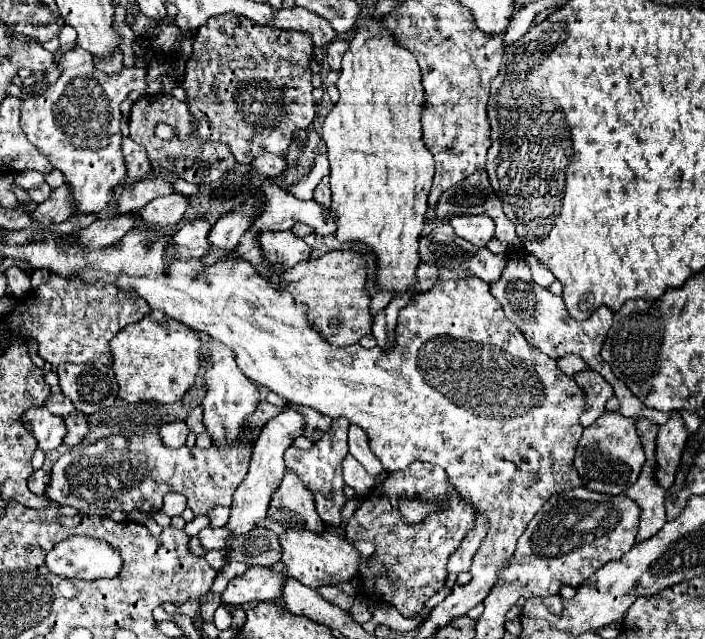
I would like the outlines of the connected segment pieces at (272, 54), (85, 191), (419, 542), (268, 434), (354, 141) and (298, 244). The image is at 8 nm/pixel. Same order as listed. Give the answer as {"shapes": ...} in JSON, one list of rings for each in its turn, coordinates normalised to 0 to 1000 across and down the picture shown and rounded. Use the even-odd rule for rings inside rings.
{"shapes":[[[[319,20],[319,23],[308,23],[302,30],[296,30],[291,39],[285,39],[274,58],[274,83],[262,99],[262,117],[257,124],[257,136],[265,146],[265,167],[268,177],[274,183],[274,202],[277,208],[271,211],[279,221],[308,221],[308,224],[319,224],[328,230],[328,239],[333,243],[336,255],[356,255],[356,249],[367,246],[370,239],[390,239],[396,246],[404,243],[404,218],[413,218],[418,211],[421,202],[427,202],[427,196],[438,192],[438,186],[447,183],[447,158],[444,158],[444,133],[441,133],[441,108],[438,108],[438,95],[444,89],[444,67],[438,61],[435,49],[399,49],[396,42],[382,42],[382,39],[365,39],[350,27],[342,23],[330,23],[330,20]]],[[[104,74],[92,80],[84,92],[87,121],[61,146],[44,149],[30,164],[30,199],[38,211],[38,218],[72,252],[75,261],[92,271],[92,286],[101,293],[109,333],[140,333],[152,324],[160,293],[169,290],[177,280],[177,255],[172,243],[172,158],[189,142],[189,139],[206,139],[206,111],[191,105],[174,105],[172,114],[152,117],[132,105],[129,83],[118,80],[115,74]]],[[[586,725],[572,737],[557,737],[552,740],[552,746],[538,759],[532,759],[526,765],[526,772],[512,784],[512,790],[506,793],[504,806],[495,812],[489,837],[492,844],[521,844],[532,850],[532,869],[535,869],[535,881],[540,881],[540,887],[529,887],[526,900],[532,903],[532,919],[538,922],[543,941],[555,944],[557,950],[563,950],[563,956],[572,966],[586,966],[591,956],[600,953],[600,944],[614,934],[620,925],[626,925],[631,919],[631,906],[634,906],[634,875],[637,869],[654,853],[657,840],[662,837],[662,831],[668,831],[674,825],[674,800],[671,793],[654,781],[648,775],[645,765],[640,765],[637,753],[628,753],[628,734],[611,725]],[[569,781],[597,781],[597,784],[620,784],[620,787],[631,787],[634,797],[617,800],[614,806],[603,809],[603,815],[597,815],[594,822],[580,822],[577,815],[572,815],[569,797],[566,797],[566,784]]],[[[413,634],[404,637],[393,653],[382,656],[379,665],[370,671],[367,687],[359,700],[359,715],[356,715],[356,728],[353,728],[353,740],[350,746],[342,753],[342,759],[336,762],[333,775],[330,775],[330,787],[328,787],[328,809],[319,818],[319,828],[325,828],[325,844],[322,844],[322,856],[316,859],[316,872],[319,878],[325,878],[328,869],[328,850],[345,837],[350,837],[353,831],[359,831],[365,825],[365,818],[370,812],[376,812],[379,806],[379,793],[382,793],[382,781],[384,772],[393,765],[393,756],[399,756],[399,743],[404,737],[404,725],[401,725],[401,709],[404,703],[416,693],[418,684],[430,681],[433,674],[433,656],[430,649],[416,640]]],[[[518,23],[504,42],[495,77],[487,86],[484,121],[478,127],[481,158],[472,164],[458,189],[458,221],[464,224],[464,246],[470,255],[470,327],[478,336],[478,374],[521,380],[535,399],[535,443],[540,452],[557,452],[572,462],[589,443],[594,368],[603,352],[606,308],[617,271],[617,252],[609,230],[603,230],[597,180],[603,174],[603,139],[597,133],[597,111],[589,86],[569,74],[543,39],[543,27]]],[[[373,362],[365,368],[365,377],[370,383],[376,415],[399,415],[401,421],[413,421],[441,399],[435,380],[416,362]]]]}

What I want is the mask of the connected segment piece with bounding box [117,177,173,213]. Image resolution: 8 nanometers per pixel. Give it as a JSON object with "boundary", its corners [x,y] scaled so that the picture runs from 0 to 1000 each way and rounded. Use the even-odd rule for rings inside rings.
{"boundary":[[[226,277],[191,283],[172,299],[172,308],[169,308],[169,318],[166,318],[166,333],[186,333],[186,330],[194,333],[197,327],[206,324],[206,318],[217,315],[220,308],[240,305],[243,299],[245,299],[243,286],[237,286]]]}

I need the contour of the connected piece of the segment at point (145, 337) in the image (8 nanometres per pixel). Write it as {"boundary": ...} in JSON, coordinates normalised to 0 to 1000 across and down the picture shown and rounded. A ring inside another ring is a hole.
{"boundary":[[[214,487],[197,505],[174,512],[157,531],[157,574],[169,599],[169,621],[180,631],[254,628],[277,599],[285,571],[285,543],[288,534],[274,515],[240,499],[231,487]]]}

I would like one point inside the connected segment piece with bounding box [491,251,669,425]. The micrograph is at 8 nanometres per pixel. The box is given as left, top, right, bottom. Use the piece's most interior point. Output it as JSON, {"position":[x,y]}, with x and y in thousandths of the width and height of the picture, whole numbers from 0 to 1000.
{"position":[767,495]}

